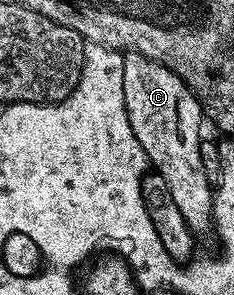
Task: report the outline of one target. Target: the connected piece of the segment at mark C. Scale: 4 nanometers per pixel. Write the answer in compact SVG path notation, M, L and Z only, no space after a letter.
M123 52L123 97L129 126L145 150L150 167L165 178L177 210L191 231L202 234L213 224L213 180L201 162L199 143L205 117L199 99L173 70L140 52Z

